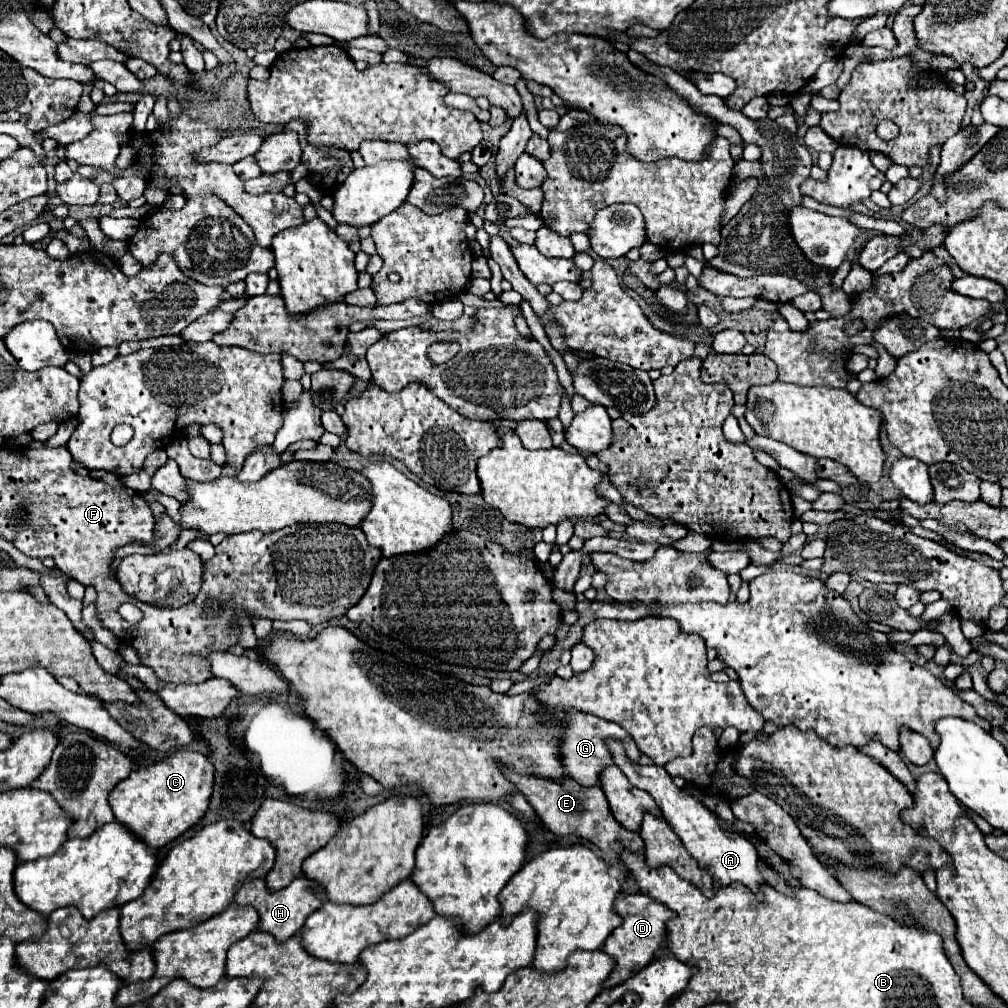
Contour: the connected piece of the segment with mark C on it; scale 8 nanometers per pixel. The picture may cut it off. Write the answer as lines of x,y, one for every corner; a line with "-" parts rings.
180,749
122,779
110,793
110,807
118,823
126,823
134,835
142,835
142,839
150,843
150,849
158,849
180,837
204,817
212,795
212,783
212,763
202,753

